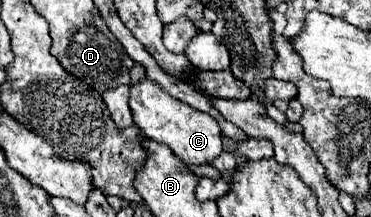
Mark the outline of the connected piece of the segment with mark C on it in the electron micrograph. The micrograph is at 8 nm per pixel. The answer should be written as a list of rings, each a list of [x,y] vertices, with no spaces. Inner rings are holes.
[[[142,78],[140,82],[130,86],[128,104],[134,124],[140,126],[140,130],[154,142],[166,144],[184,162],[186,168],[190,168],[192,164],[206,164],[222,152],[222,130],[216,118],[212,118],[210,114],[202,114],[186,102],[172,98],[150,78]]]

